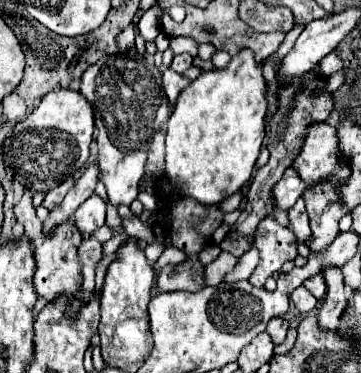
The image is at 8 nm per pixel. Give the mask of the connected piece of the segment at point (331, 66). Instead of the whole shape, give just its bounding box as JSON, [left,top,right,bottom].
[320,51,342,75]

